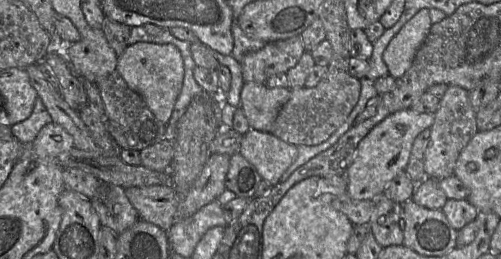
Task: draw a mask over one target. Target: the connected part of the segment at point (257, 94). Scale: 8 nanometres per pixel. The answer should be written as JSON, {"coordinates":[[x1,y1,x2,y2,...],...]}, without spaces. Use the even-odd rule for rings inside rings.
{"coordinates":[[245,82,240,93,240,107,250,128,270,133,280,109,290,96,290,88,269,88,256,82]]}

